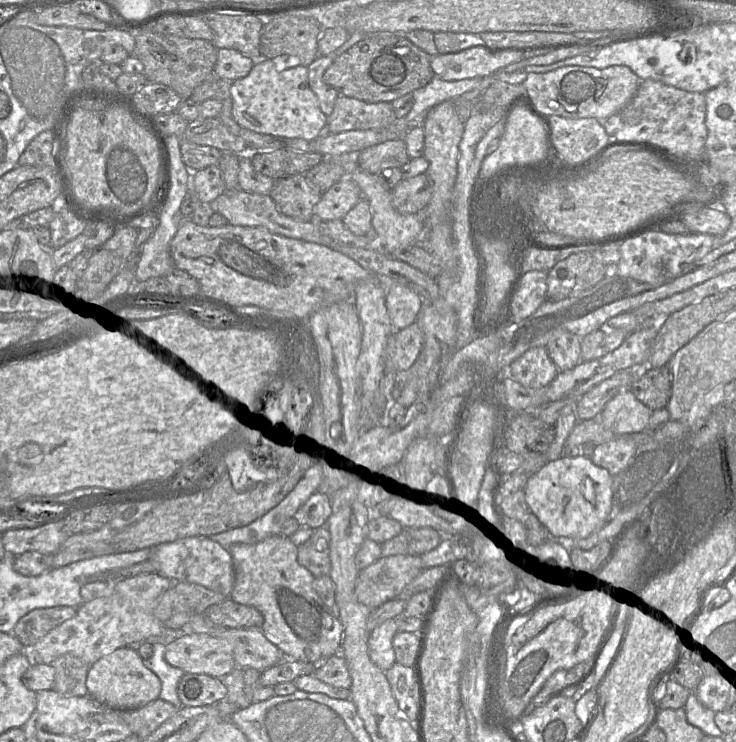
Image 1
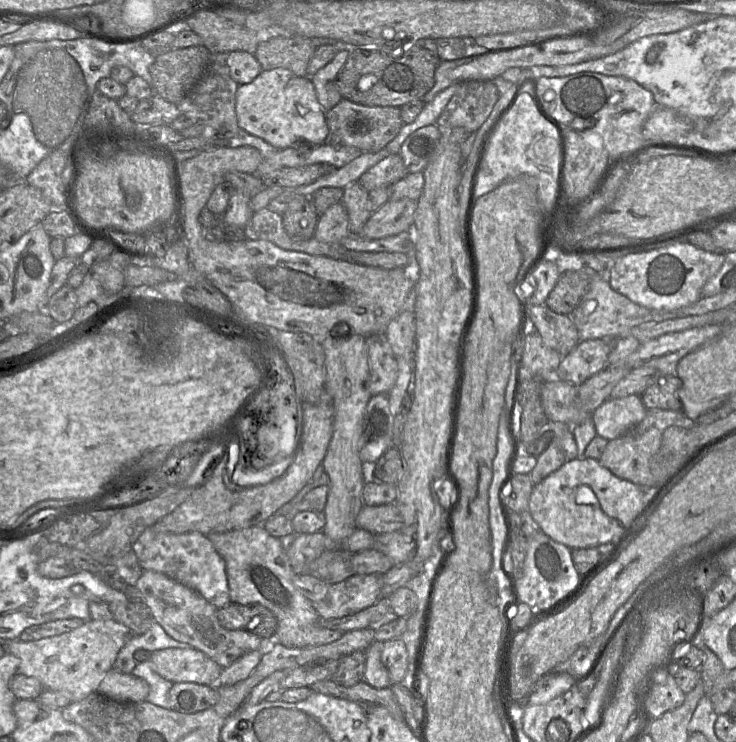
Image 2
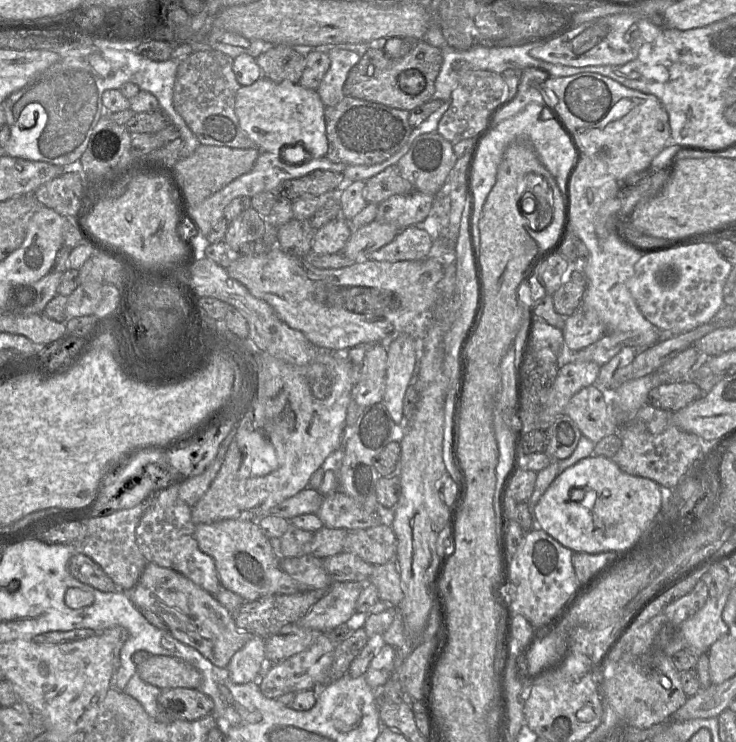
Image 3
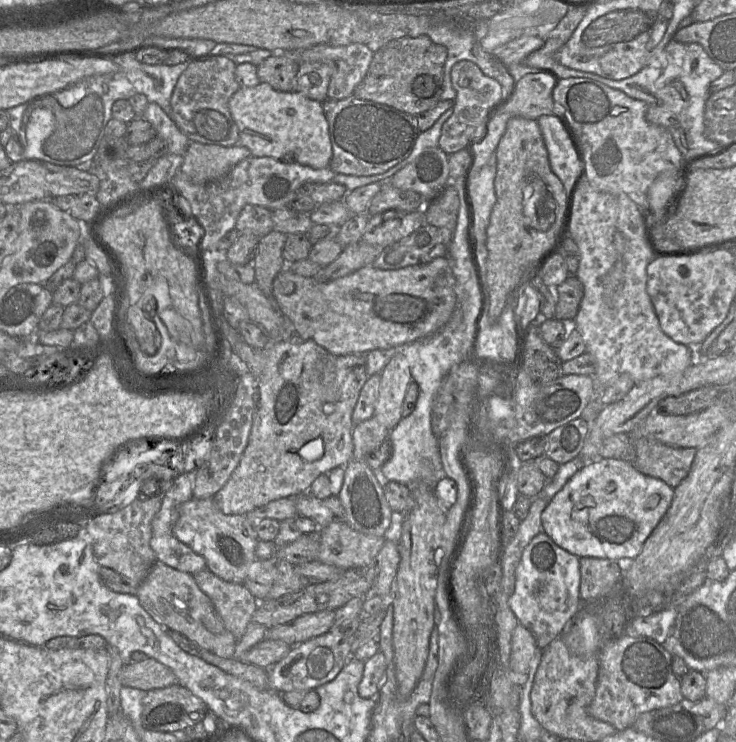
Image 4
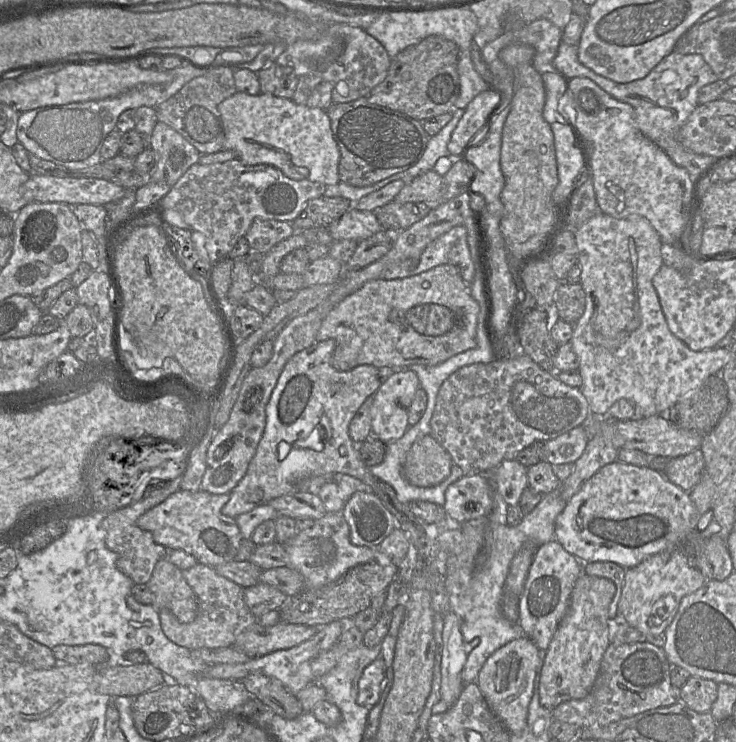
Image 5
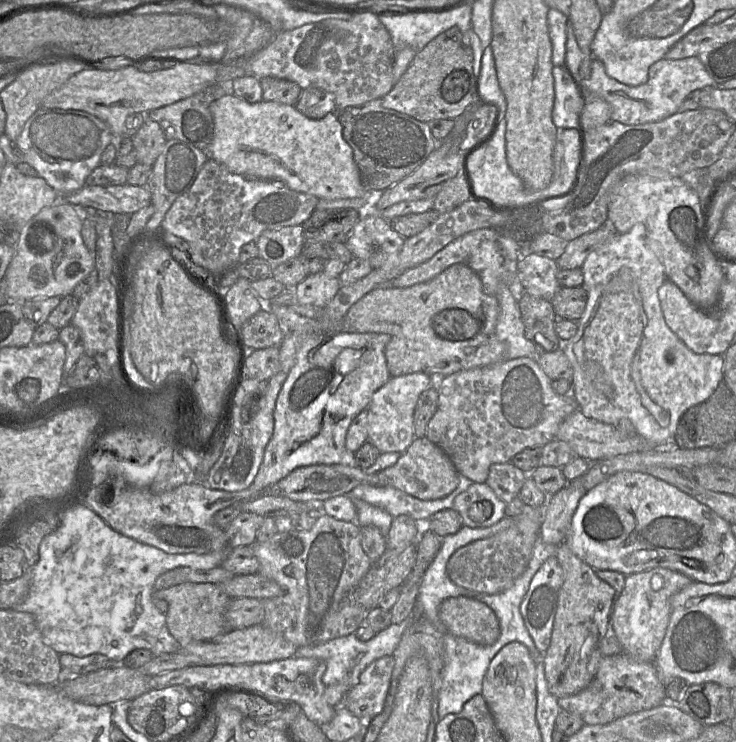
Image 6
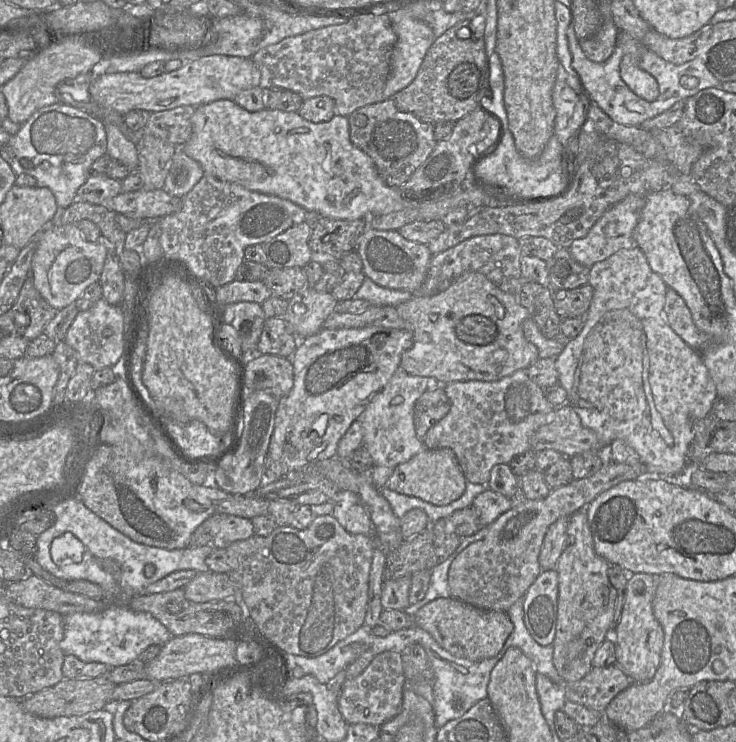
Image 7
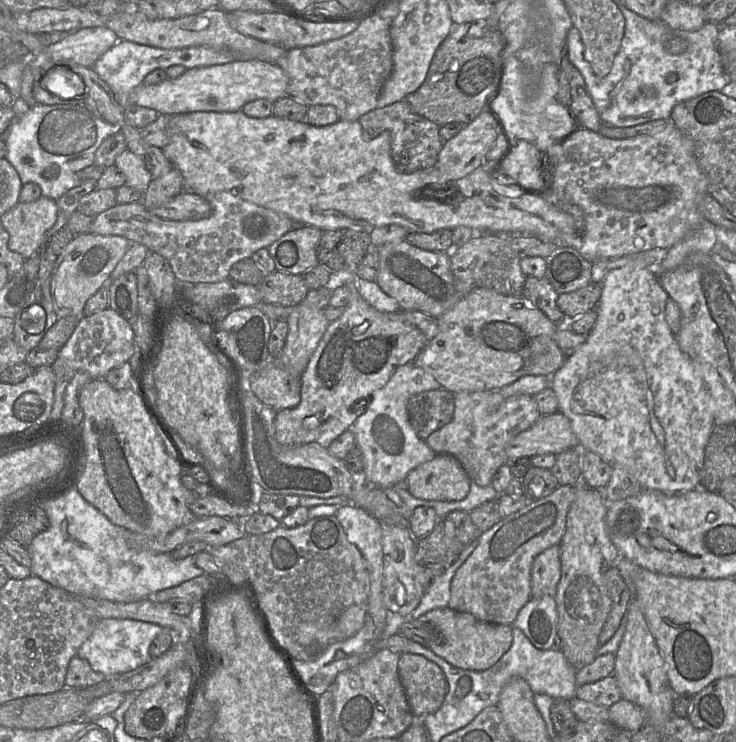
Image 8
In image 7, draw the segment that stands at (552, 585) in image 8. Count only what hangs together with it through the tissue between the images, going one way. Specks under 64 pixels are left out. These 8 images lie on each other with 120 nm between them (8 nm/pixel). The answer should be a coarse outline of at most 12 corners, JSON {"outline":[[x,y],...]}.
{"outline":[[569,517],[549,526],[539,555],[554,569],[566,548]]}

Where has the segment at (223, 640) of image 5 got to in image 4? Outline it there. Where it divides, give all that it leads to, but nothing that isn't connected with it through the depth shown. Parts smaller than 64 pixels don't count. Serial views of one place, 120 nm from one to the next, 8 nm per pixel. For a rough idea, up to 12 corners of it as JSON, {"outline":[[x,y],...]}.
{"outline":[[208,568],[193,578],[239,640],[259,601]]}

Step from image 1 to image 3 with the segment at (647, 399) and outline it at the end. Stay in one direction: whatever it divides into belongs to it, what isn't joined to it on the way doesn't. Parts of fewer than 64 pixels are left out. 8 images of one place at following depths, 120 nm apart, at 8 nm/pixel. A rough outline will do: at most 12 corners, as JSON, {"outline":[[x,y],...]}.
{"outline":[[693,381],[653,388],[647,404],[677,412],[704,395]]}

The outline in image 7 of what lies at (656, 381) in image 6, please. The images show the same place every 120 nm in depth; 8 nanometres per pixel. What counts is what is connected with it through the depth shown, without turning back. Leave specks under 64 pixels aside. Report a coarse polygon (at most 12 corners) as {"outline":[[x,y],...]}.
{"outline":[[638,246],[589,269],[558,383],[601,449],[688,470],[718,399]]}

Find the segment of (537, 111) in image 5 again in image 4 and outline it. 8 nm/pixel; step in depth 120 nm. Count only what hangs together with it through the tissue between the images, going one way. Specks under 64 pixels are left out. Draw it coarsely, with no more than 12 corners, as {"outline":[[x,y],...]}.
{"outline":[[537,120],[496,150],[485,291],[497,320],[553,245],[567,194]]}

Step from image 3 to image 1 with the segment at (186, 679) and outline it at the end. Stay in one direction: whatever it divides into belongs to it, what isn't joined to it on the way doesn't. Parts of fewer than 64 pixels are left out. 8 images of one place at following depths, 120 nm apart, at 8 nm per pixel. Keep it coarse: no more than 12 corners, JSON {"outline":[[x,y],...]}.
{"outline":[[185,634],[164,658],[189,674],[223,678],[236,668],[232,645]]}

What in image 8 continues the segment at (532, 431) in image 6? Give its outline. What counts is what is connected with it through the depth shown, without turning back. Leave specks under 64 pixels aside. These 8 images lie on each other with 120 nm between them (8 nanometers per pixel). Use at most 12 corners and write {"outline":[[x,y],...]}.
{"outline":[[490,391],[455,393],[426,439],[471,481],[491,485],[509,442],[541,417],[533,396],[495,412]]}

